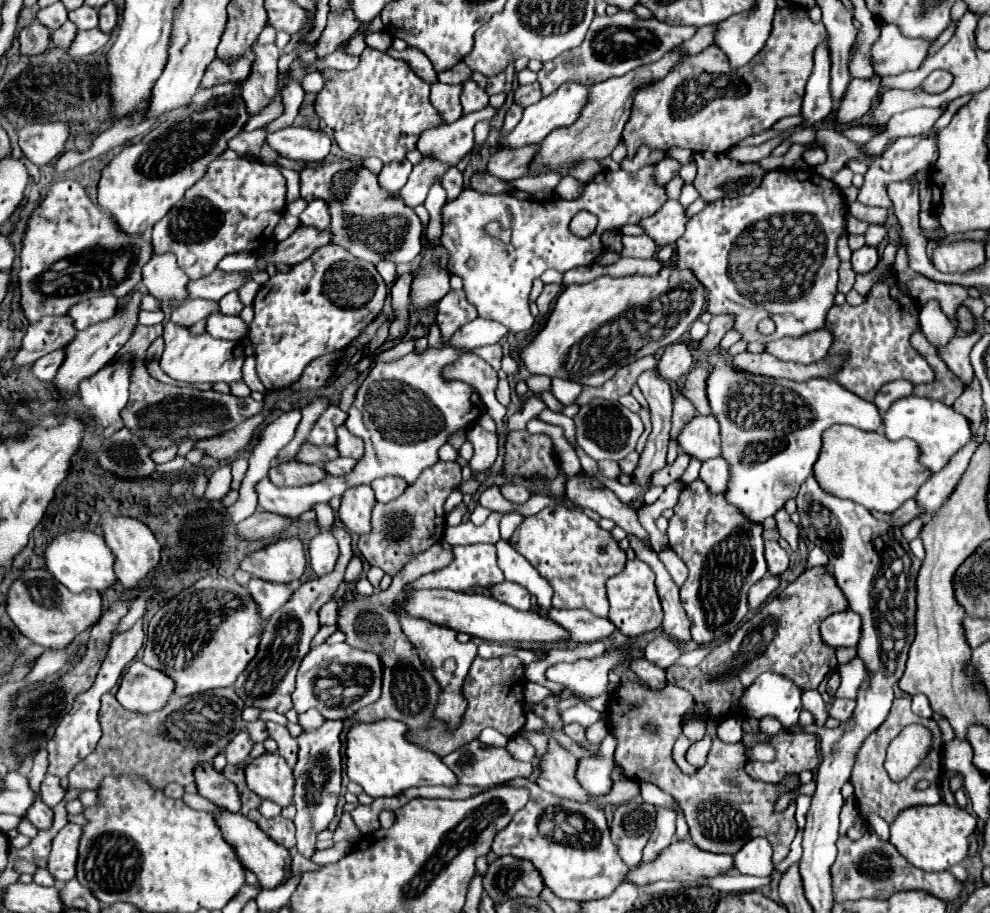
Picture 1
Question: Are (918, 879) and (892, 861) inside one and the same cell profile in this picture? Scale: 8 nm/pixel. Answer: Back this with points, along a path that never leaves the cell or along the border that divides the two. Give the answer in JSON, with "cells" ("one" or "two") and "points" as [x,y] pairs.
{"cells":"one","points":[[918,876]]}

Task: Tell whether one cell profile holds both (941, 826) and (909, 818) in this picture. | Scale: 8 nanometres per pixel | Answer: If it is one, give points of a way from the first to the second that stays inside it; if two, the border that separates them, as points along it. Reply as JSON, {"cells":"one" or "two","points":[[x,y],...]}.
{"cells":"one","points":[[925,820]]}

